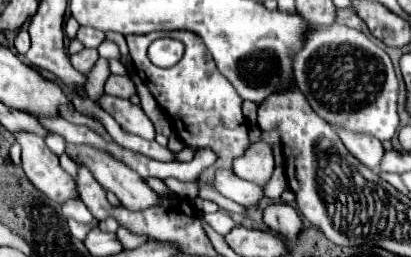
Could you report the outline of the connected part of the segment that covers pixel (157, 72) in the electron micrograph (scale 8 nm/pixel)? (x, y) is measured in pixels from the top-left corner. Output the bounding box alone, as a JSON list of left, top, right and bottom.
[126,31,250,187]

